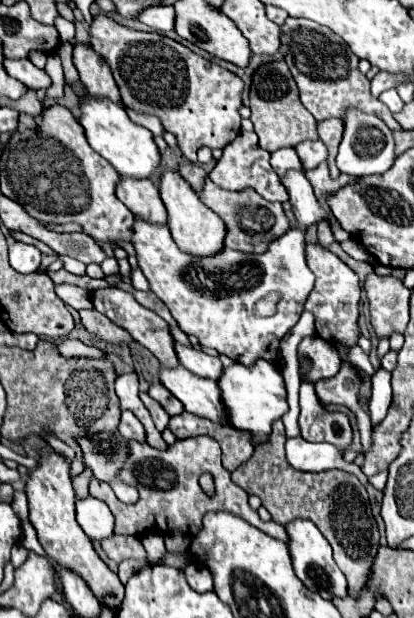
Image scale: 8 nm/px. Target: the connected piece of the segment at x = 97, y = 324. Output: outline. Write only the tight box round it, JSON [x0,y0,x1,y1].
[79,310,131,344]

